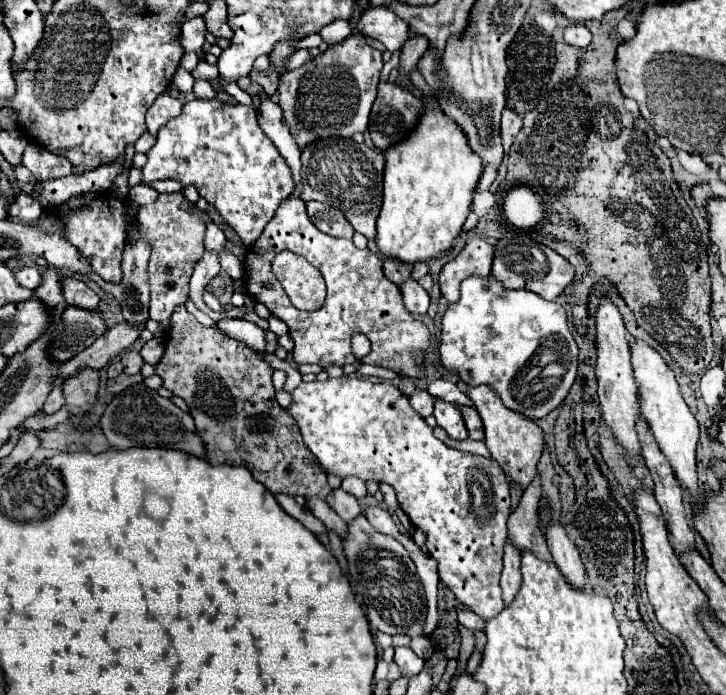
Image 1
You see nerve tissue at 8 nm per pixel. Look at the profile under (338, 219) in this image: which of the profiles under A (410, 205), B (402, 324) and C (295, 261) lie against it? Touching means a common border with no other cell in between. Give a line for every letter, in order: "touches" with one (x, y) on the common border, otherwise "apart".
A: apart
B: touches (319, 228)
C: apart

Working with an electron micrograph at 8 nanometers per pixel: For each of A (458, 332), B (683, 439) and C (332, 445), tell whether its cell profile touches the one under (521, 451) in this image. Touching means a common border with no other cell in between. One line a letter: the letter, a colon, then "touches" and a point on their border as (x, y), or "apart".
A: touches (502, 401)
B: apart
C: touches (501, 468)

